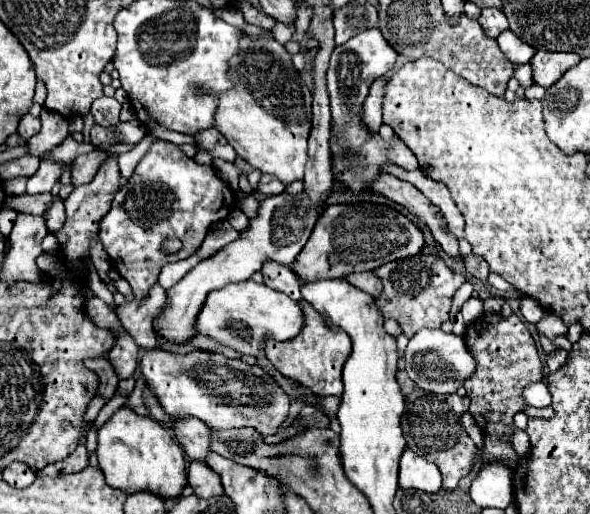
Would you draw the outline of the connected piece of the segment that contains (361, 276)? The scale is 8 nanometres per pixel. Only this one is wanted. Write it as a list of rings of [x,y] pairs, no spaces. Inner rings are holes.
[[[364,271],[364,273],[354,273],[354,275],[348,275],[346,277],[352,285],[356,285],[358,289],[366,291],[366,293],[372,293],[374,297],[378,297],[378,293],[382,291],[382,279],[376,277],[372,271]]]

